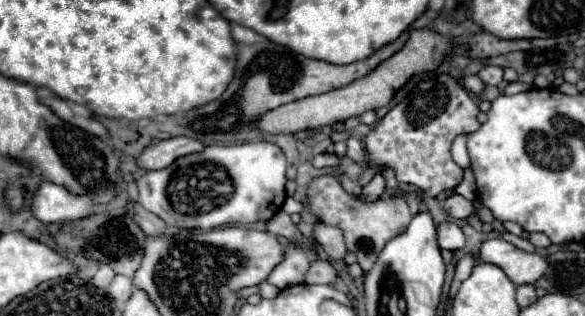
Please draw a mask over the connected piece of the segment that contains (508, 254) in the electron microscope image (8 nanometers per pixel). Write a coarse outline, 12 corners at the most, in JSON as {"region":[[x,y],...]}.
{"region":[[503,238],[483,242],[491,262],[517,286],[537,282],[547,262]]}

